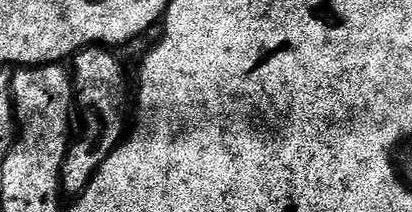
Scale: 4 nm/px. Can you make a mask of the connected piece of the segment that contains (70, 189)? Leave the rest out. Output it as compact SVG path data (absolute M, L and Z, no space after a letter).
M86 46L71 59L75 118L81 121L81 135L76 135L70 145L69 155L61 169L61 188L66 195L82 194L91 184L95 172L111 156L113 149L121 145L127 130L127 118L121 111L121 93L125 90L125 70L112 49L104 46Z

